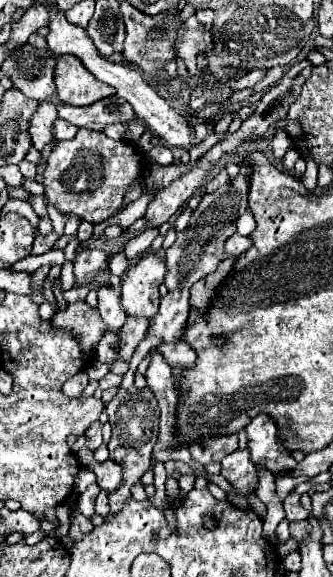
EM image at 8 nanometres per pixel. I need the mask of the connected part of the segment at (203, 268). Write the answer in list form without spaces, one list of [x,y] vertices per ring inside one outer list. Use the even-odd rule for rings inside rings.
[[[241,168],[239,178],[231,182],[227,188],[219,188],[213,194],[205,194],[197,210],[193,212],[189,226],[183,232],[177,232],[175,244],[167,250],[167,274],[165,274],[165,286],[169,288],[169,294],[161,298],[159,312],[151,318],[147,336],[157,336],[163,342],[177,344],[183,334],[185,326],[189,322],[189,290],[191,286],[205,274],[213,272],[217,264],[223,258],[225,252],[225,240],[235,234],[235,224],[237,218],[247,212],[247,168]]]

